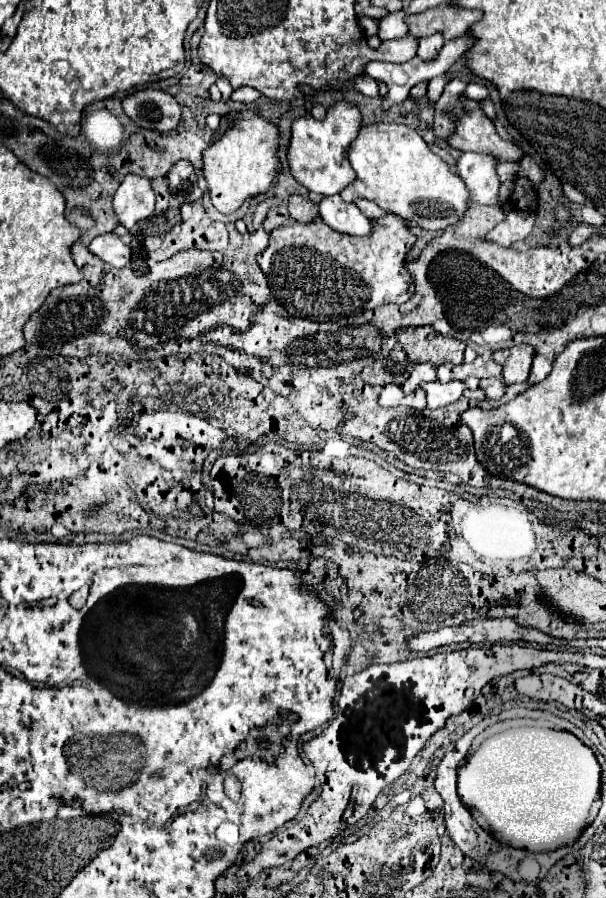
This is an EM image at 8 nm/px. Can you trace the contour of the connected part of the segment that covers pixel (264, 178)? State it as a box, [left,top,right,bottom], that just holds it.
[202,116,280,214]

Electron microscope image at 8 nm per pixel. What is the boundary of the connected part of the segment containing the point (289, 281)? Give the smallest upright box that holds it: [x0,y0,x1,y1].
[258,214,416,322]

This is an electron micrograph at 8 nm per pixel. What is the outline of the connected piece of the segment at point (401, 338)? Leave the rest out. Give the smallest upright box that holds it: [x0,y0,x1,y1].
[396,326,466,366]

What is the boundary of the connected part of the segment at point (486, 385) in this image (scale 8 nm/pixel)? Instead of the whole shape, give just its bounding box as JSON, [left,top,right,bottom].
[480,378,504,400]

